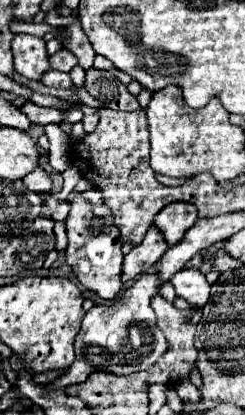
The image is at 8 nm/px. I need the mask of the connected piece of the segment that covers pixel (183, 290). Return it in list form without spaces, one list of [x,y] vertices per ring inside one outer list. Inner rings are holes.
[[[184,268],[170,282],[176,288],[176,296],[184,298],[192,308],[198,310],[208,302],[210,284],[208,284],[206,276],[200,270]]]

